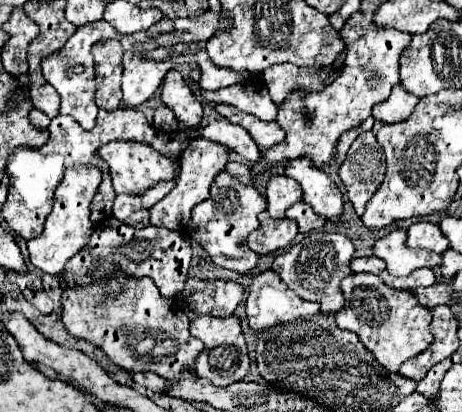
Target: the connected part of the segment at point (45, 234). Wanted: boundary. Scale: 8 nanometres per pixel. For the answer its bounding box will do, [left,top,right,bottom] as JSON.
[27,166,101,274]

